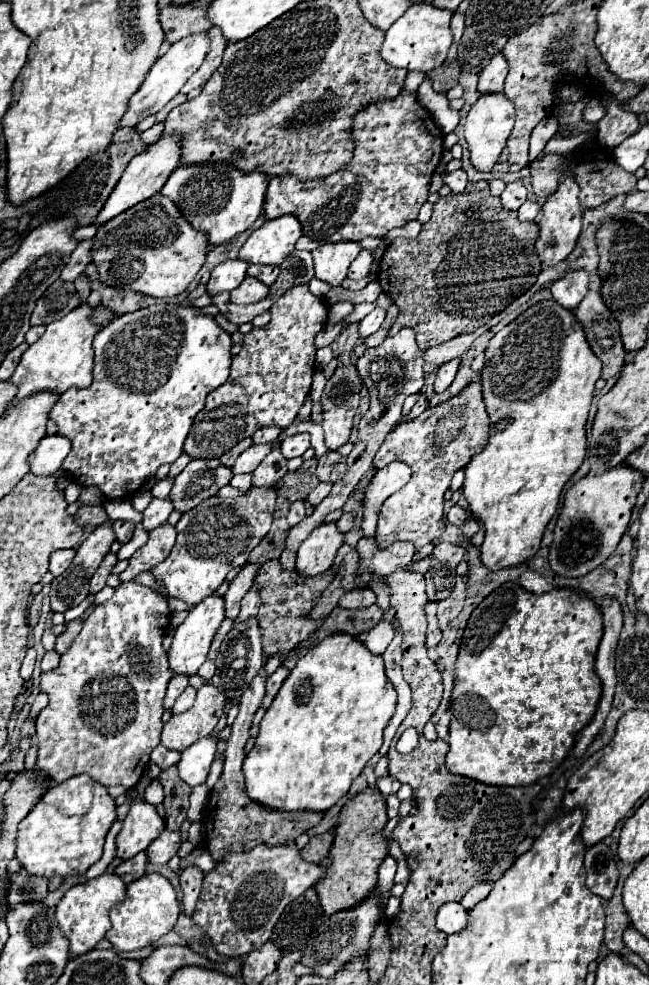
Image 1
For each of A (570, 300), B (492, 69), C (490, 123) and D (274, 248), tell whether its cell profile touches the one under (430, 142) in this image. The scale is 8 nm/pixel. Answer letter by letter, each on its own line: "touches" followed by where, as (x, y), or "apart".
A: apart
B: apart
C: apart
D: touches (293, 216)

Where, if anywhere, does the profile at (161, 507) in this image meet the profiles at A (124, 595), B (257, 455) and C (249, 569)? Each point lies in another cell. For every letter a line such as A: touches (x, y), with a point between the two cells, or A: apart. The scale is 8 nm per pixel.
A: apart
B: apart
C: apart

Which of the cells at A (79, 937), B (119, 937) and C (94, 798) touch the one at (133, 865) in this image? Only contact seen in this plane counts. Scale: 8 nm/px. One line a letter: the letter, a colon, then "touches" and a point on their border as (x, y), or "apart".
A: touches (120, 877)
B: touches (136, 880)
C: apart

